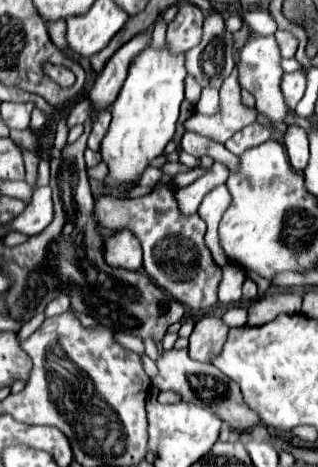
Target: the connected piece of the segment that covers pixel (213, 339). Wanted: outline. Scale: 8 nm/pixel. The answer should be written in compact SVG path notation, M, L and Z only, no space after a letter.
M204 316L196 322L192 334L190 334L190 358L198 362L212 362L216 356L220 356L222 346L226 342L228 326L218 316Z

